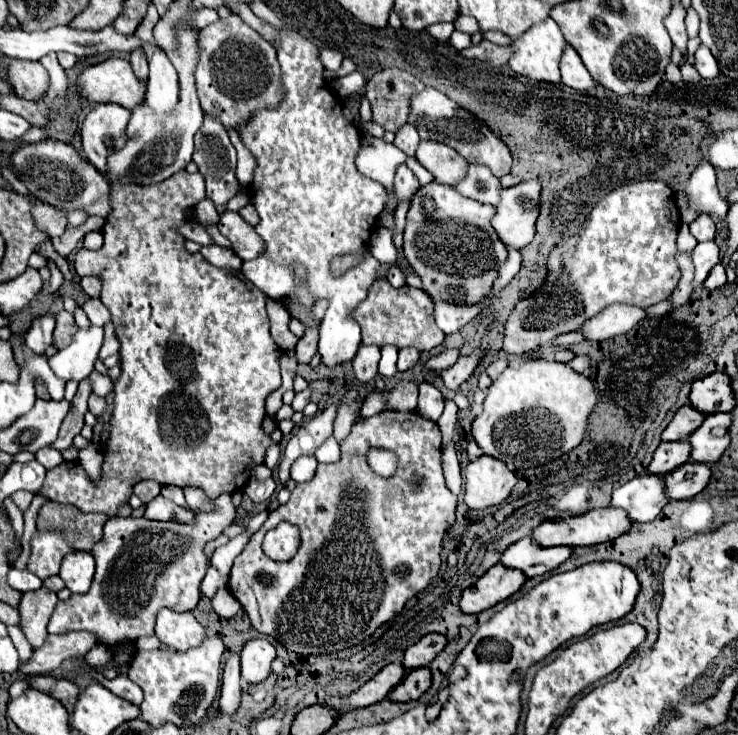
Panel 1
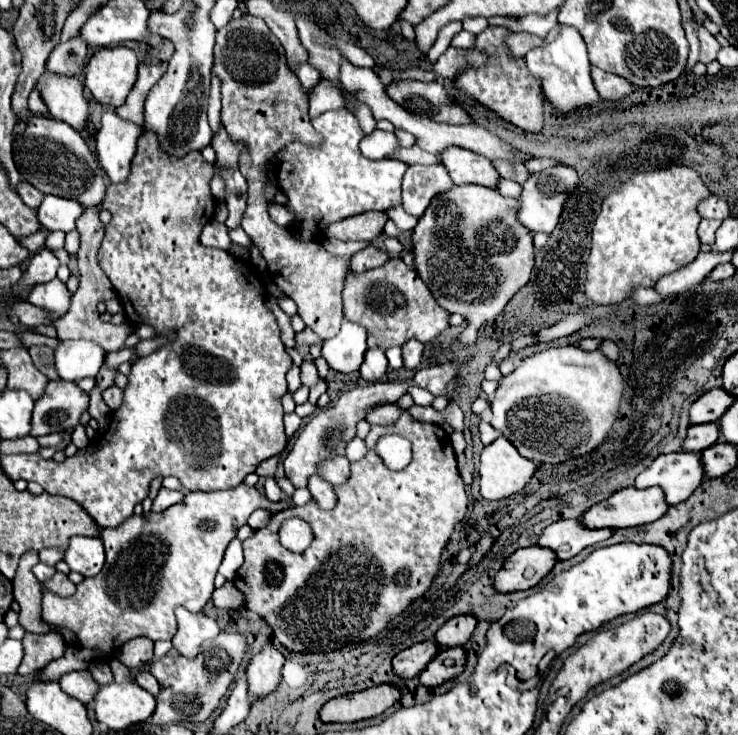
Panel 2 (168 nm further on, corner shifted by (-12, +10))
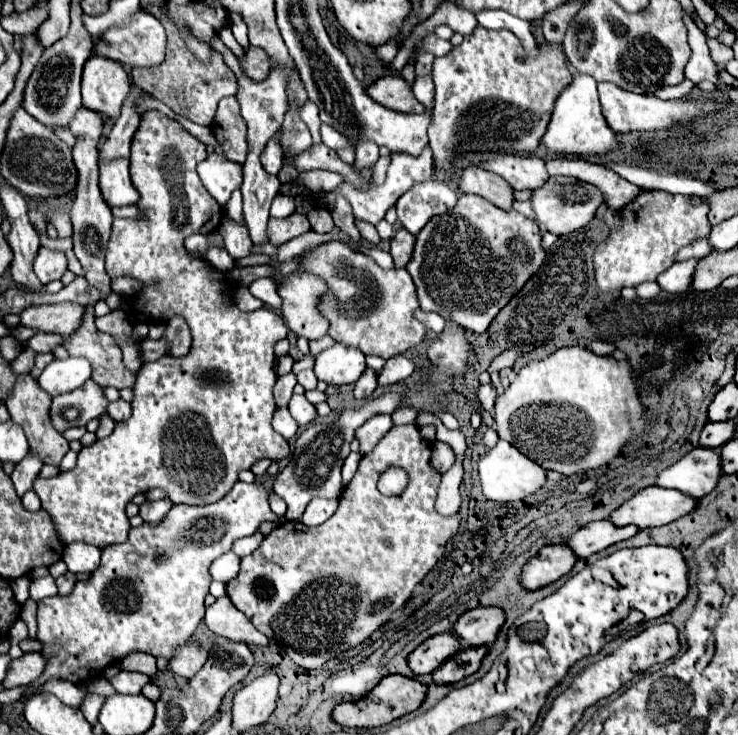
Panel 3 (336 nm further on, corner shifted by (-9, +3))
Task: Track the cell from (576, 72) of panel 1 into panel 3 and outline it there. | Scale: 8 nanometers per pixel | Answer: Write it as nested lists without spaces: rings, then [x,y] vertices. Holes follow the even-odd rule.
[[[599,83],[599,99],[601,99],[601,111],[609,123],[609,127],[615,133],[627,133],[627,131],[653,131],[653,129],[667,129],[673,125],[683,125],[689,123],[691,119],[699,115],[713,113],[721,109],[717,101],[709,99],[673,99],[673,101],[663,101],[659,97],[651,95],[637,95],[631,91],[625,91],[617,87],[615,83]]]

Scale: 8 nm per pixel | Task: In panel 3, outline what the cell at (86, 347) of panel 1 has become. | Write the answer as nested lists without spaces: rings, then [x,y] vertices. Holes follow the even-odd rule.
[[[67,357],[67,359],[55,359],[51,361],[41,377],[39,385],[49,393],[49,395],[59,395],[73,391],[81,387],[87,379],[91,379],[91,363],[83,357]]]

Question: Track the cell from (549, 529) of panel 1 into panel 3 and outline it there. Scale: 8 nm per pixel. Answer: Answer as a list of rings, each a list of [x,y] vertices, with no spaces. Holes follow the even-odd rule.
[[[645,487],[627,499],[621,507],[617,507],[609,521],[617,527],[635,525],[639,529],[661,527],[667,525],[685,513],[693,511],[695,499],[681,495],[681,491],[663,489],[663,487]]]

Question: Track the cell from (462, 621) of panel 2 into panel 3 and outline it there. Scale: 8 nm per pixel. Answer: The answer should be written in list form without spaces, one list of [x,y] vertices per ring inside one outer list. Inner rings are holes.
[[[479,607],[463,613],[453,625],[451,633],[459,639],[461,649],[481,647],[493,643],[499,627],[505,623],[505,615],[497,607]]]

